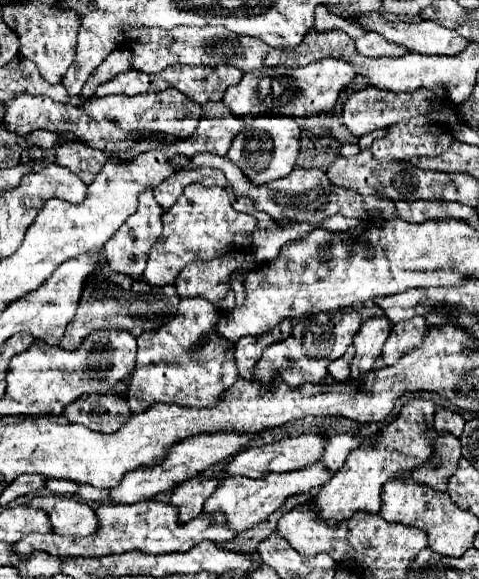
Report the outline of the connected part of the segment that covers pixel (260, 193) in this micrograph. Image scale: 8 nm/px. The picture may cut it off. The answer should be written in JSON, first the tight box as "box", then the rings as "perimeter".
{"box":[169,153,397,227],"perimeter":[[[197,153],[193,157],[175,155],[175,157],[169,159],[169,165],[173,165],[175,171],[197,169],[197,167],[215,167],[215,169],[223,171],[225,179],[227,179],[227,187],[235,195],[253,199],[255,209],[269,213],[273,217],[273,221],[283,225],[283,227],[293,225],[293,223],[319,225],[319,223],[323,223],[325,219],[329,219],[333,215],[355,217],[355,219],[361,219],[361,221],[369,221],[377,213],[379,213],[379,217],[383,217],[387,221],[397,217],[395,201],[383,199],[383,197],[377,197],[377,195],[359,195],[359,193],[353,193],[351,189],[337,187],[329,181],[329,177],[321,169],[293,167],[293,171],[285,179],[277,179],[277,181],[271,181],[271,183],[265,183],[265,185],[255,185],[241,173],[241,169],[237,165],[233,165],[227,157],[221,157],[221,155],[215,155],[215,153]]]}

